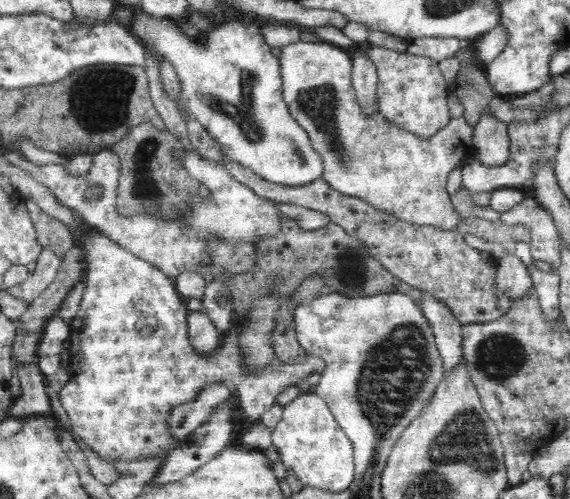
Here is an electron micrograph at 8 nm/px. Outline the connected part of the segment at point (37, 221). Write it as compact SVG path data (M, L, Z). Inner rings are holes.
M26 198L25 203L41 249L49 247L63 258L65 253L75 245L75 233L61 221L47 216L33 198Z

